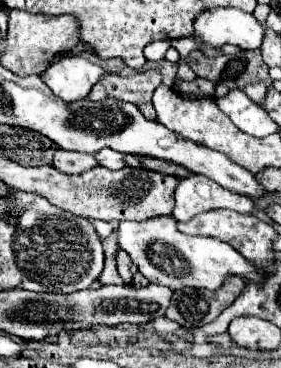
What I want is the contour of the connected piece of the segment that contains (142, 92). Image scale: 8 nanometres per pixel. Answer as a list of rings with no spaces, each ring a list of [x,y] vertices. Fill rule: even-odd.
[[[155,69],[139,71],[129,77],[121,75],[103,75],[91,89],[89,99],[91,101],[103,101],[107,97],[119,99],[119,101],[129,101],[137,105],[143,115],[149,120],[156,119],[155,109],[153,109],[153,91],[161,85],[161,73]]]

